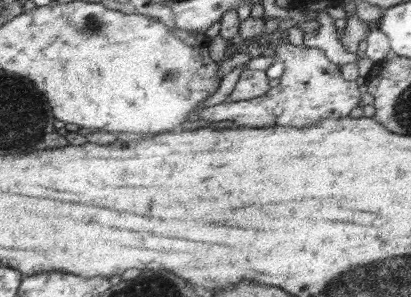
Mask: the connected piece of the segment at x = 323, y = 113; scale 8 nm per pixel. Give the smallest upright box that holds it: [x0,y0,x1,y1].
[198,33,360,128]

